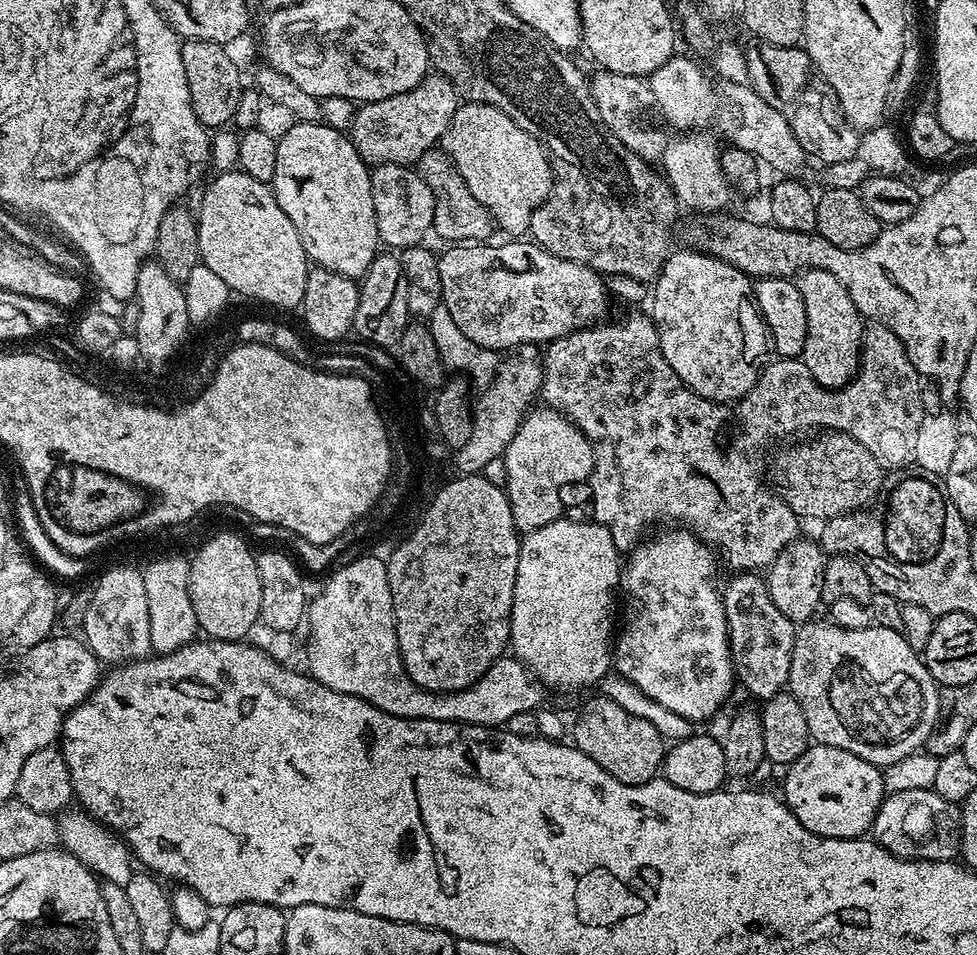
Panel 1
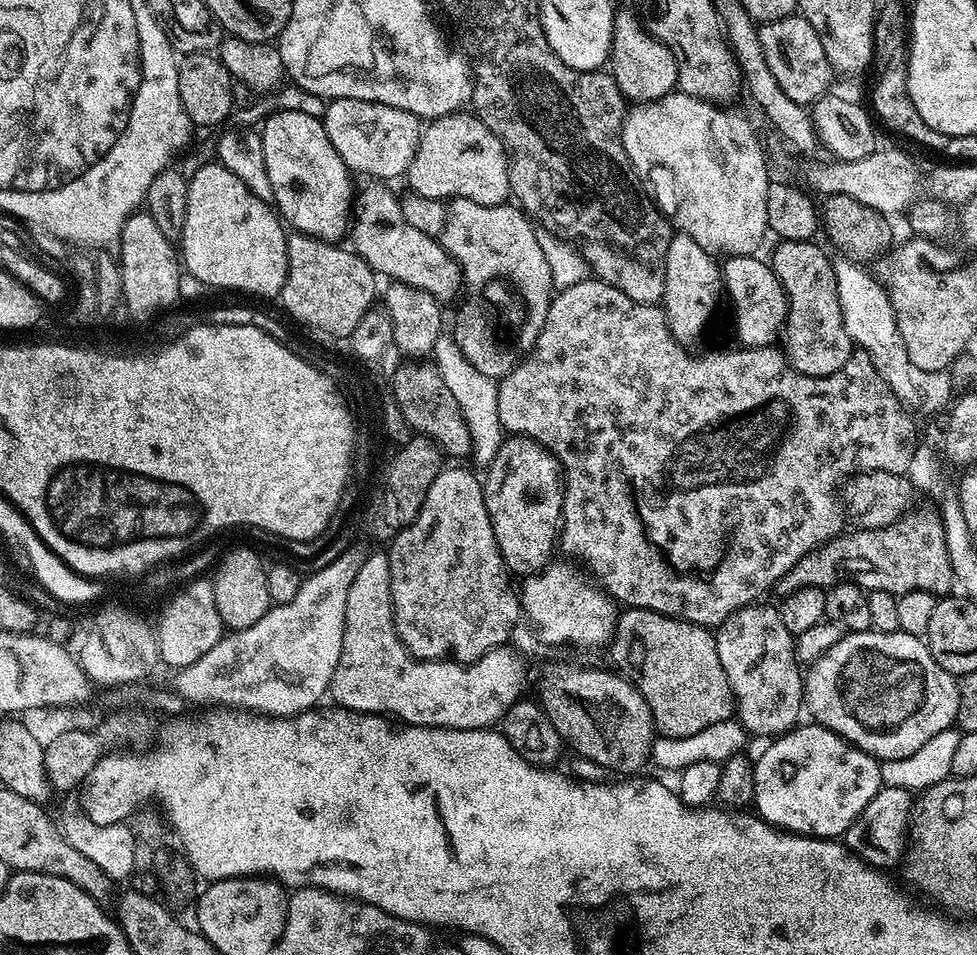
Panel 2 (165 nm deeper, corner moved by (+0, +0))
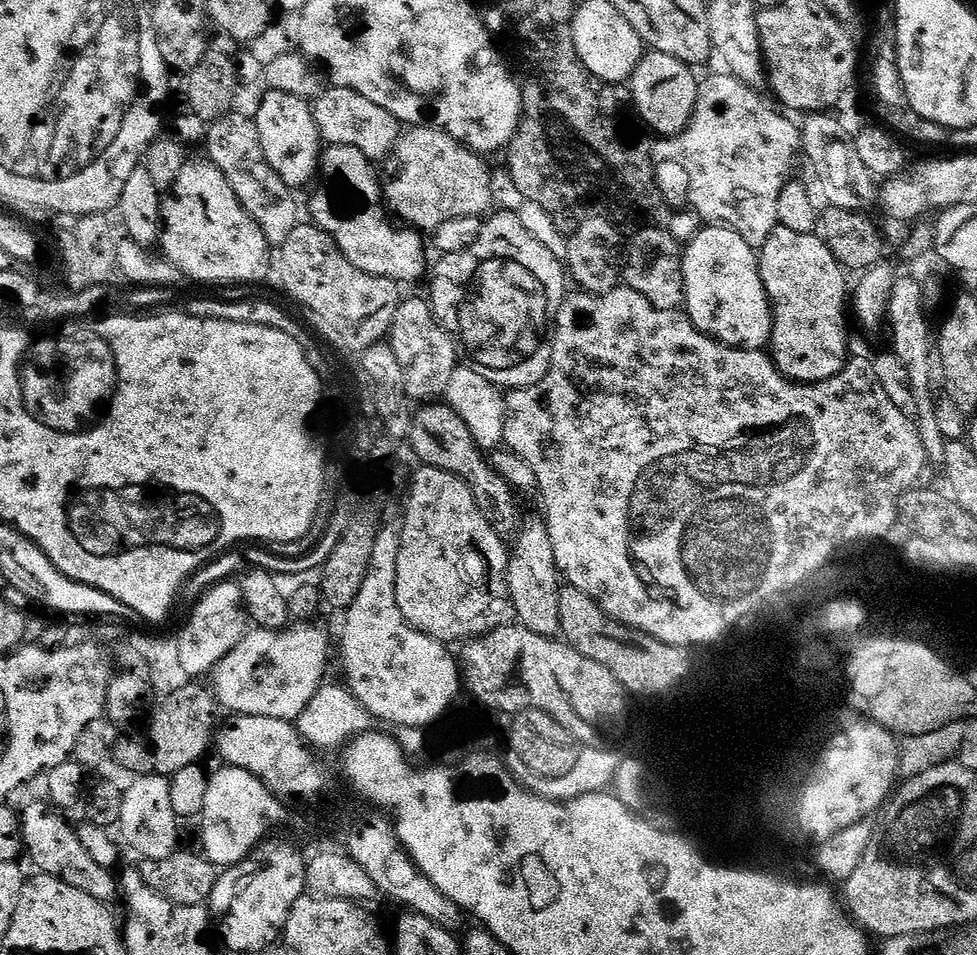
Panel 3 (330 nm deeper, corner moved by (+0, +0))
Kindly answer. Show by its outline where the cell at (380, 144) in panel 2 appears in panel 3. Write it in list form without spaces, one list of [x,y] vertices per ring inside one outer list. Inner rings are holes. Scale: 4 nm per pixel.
[[[325,87],[315,100],[311,101],[311,106],[314,122],[320,131],[320,139],[325,145],[354,146],[354,150],[362,150],[362,154],[366,154],[366,158],[373,162],[383,161],[391,153],[394,142],[402,131],[402,125],[395,111],[382,110],[382,106],[370,102],[370,98],[362,98],[358,90]]]

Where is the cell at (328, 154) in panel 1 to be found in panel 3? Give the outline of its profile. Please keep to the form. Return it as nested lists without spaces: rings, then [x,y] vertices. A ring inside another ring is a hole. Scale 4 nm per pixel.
[[[268,88],[265,93],[256,112],[254,111],[258,142],[262,142],[262,154],[266,154],[266,162],[274,166],[274,174],[278,174],[282,182],[286,182],[293,190],[300,190],[303,184],[313,183],[312,175],[317,175],[322,151],[320,131],[314,122],[311,103],[301,96],[286,94],[273,88]]]

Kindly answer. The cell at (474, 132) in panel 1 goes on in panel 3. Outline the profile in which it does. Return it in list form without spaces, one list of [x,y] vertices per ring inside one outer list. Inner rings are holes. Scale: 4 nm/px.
[[[405,127],[383,165],[388,181],[383,181],[382,184],[382,203],[397,221],[417,230],[434,230],[444,220],[455,216],[480,216],[489,211],[488,203],[492,200],[492,180],[488,177],[488,168],[484,165],[484,160],[485,157],[481,153],[473,152],[467,144],[459,144],[441,128]]]

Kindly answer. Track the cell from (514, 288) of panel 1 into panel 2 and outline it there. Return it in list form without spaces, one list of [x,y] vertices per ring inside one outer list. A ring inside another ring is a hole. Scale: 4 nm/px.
[[[376,187],[380,188],[372,188],[361,196],[359,193],[354,225],[350,230],[354,251],[372,267],[373,272],[381,277],[389,276],[389,281],[426,290],[426,294],[441,302],[454,299],[462,292],[460,263],[440,245],[437,237],[422,234],[422,230],[414,230],[414,226],[406,222],[398,196],[388,189],[391,187]]]

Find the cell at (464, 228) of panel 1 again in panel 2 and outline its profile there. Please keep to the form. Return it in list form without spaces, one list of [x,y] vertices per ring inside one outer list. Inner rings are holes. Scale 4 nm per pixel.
[[[461,196],[451,197],[447,201],[446,207],[448,213],[438,237],[440,245],[460,263],[466,292],[469,292],[488,311],[484,316],[488,325],[481,332],[476,332],[476,328],[472,324],[464,324],[460,329],[455,329],[455,338],[460,343],[460,349],[465,358],[478,371],[493,378],[503,378],[521,359],[522,354],[531,349],[546,322],[548,307],[552,305],[554,295],[552,264],[548,261],[548,256],[544,253],[539,238],[536,237],[537,229],[534,227],[533,221],[519,207],[508,202],[479,204],[470,202],[470,198]]]

